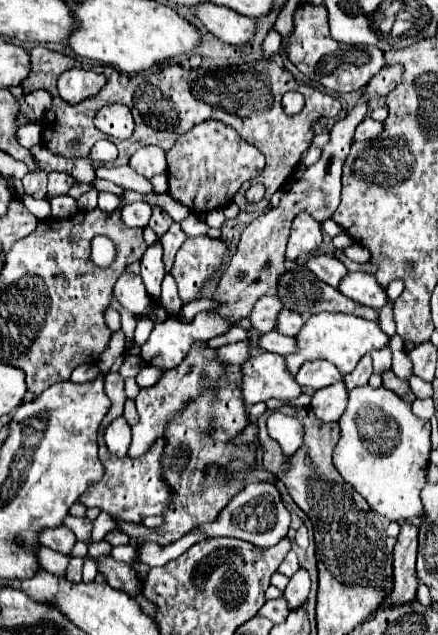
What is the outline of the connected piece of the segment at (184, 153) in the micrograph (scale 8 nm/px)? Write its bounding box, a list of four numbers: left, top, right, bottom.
[166,120,264,216]

